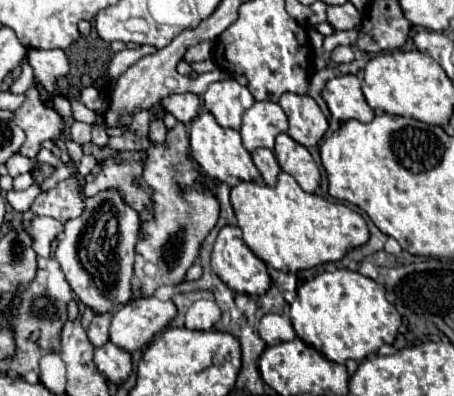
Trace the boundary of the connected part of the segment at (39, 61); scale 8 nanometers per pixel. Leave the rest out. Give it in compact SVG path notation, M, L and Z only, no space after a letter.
M31 48L27 52L27 58L33 66L37 82L43 84L51 94L59 92L55 80L57 80L57 76L69 74L69 68L71 68L65 52L59 48L55 48L55 50L33 50Z

